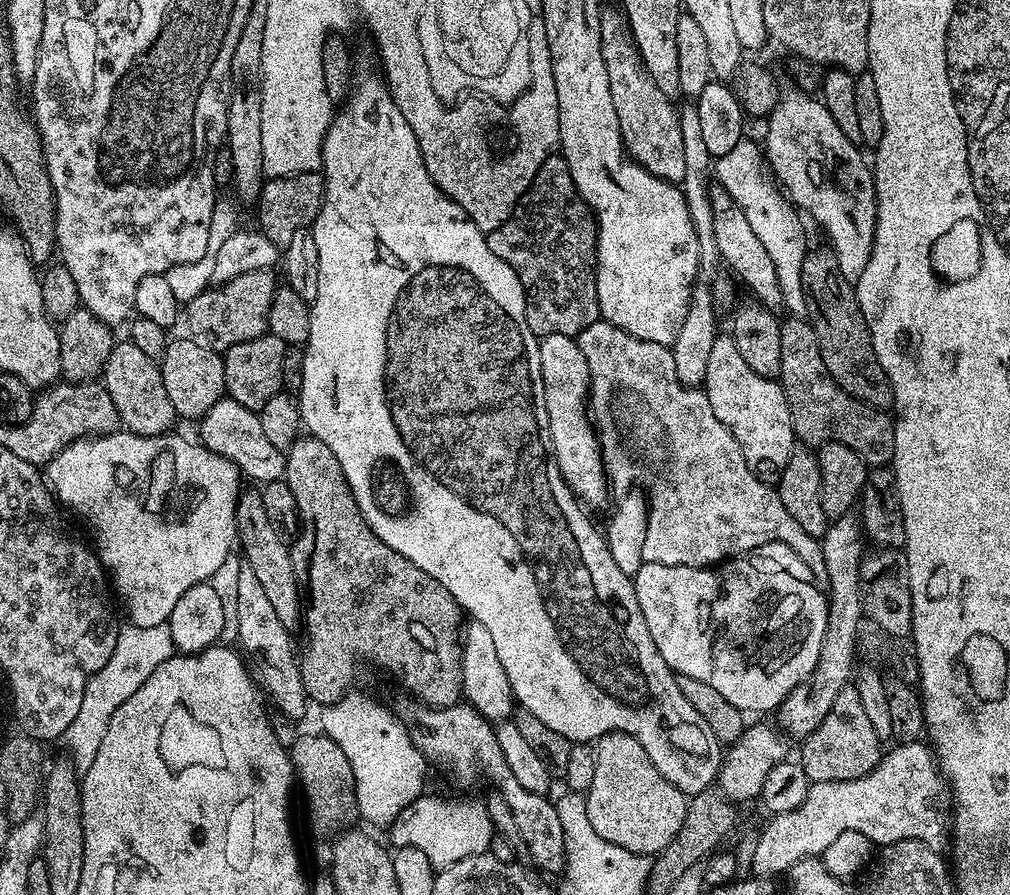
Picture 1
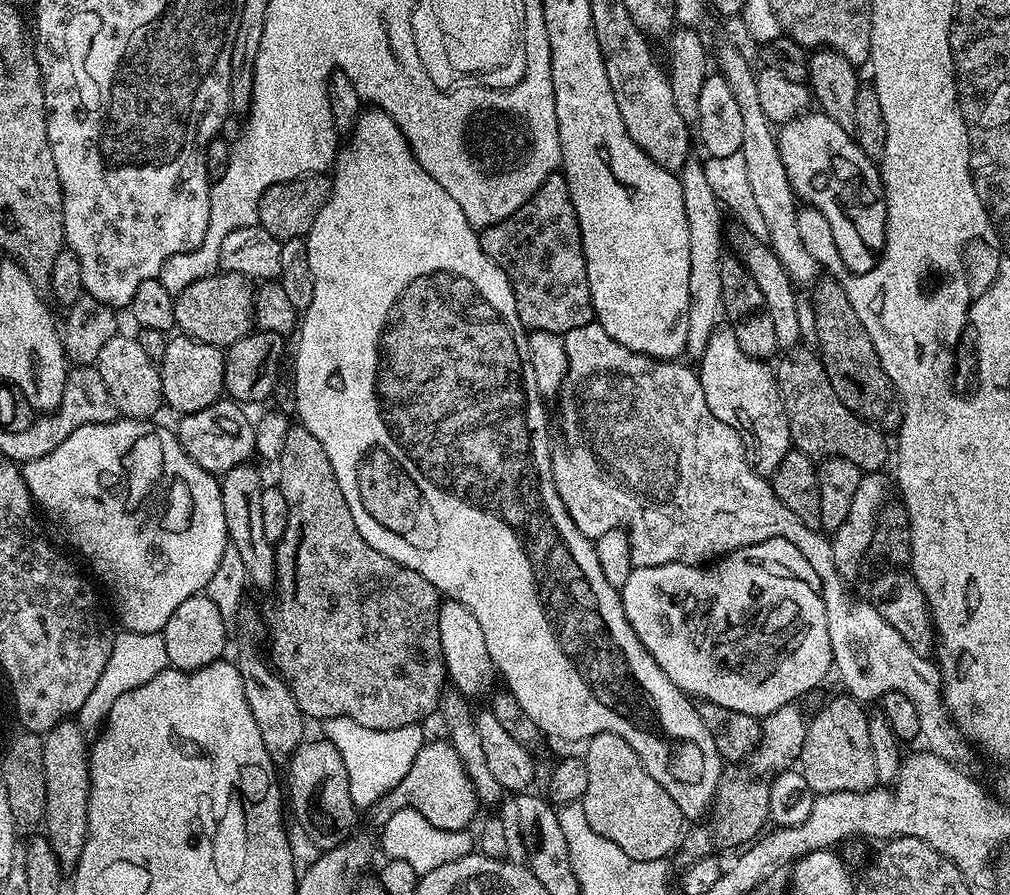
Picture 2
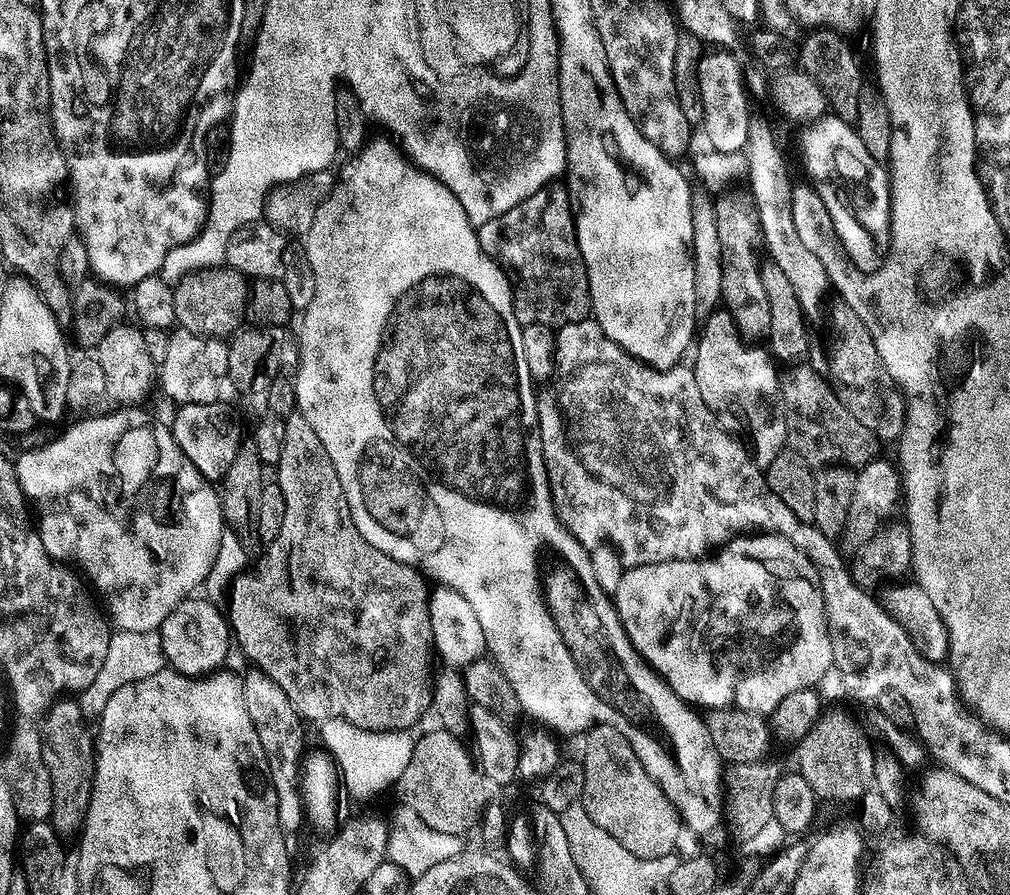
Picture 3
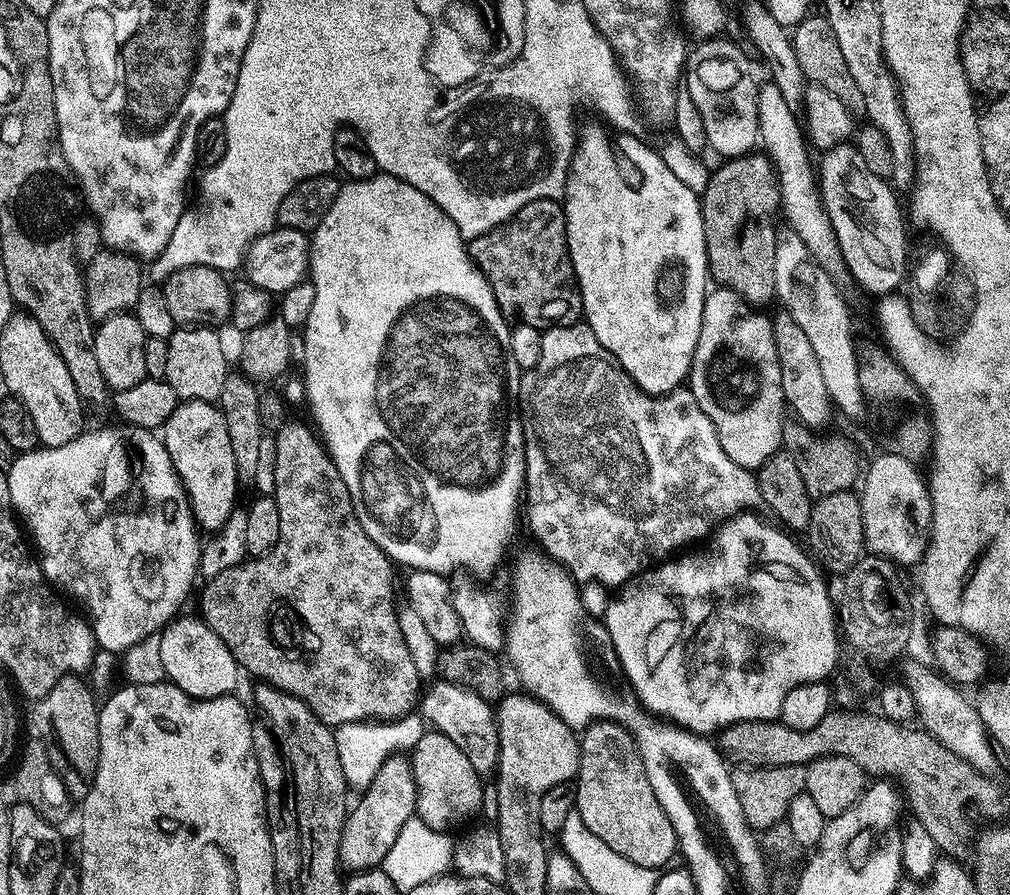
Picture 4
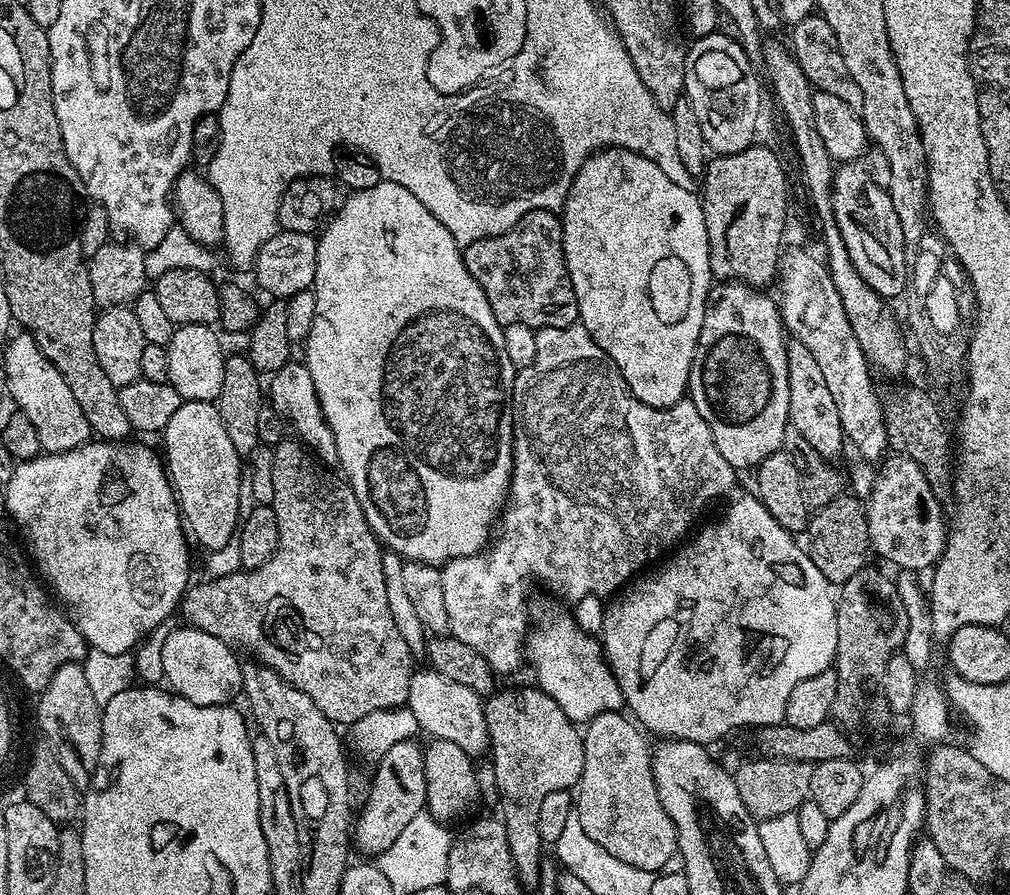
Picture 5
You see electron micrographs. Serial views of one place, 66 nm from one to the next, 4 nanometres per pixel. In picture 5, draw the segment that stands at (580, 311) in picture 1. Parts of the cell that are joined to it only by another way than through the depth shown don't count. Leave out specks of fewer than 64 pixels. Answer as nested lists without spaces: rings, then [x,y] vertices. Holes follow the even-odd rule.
[[[551,208],[530,210],[520,217],[513,228],[497,236],[480,236],[463,245],[462,255],[466,270],[480,283],[492,307],[498,323],[525,324],[537,330],[541,328],[565,328],[580,319],[578,298],[572,289],[570,274],[564,257],[564,222]]]

